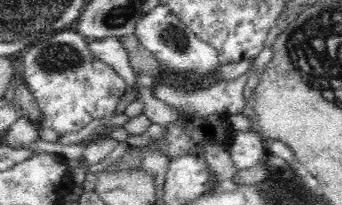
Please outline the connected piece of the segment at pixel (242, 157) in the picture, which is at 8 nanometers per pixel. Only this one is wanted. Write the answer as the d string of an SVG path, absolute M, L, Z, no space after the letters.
M258 115L249 119L249 127L235 133L232 144L227 147L231 160L237 169L247 169L264 161L268 150L264 149L264 139L259 131Z

